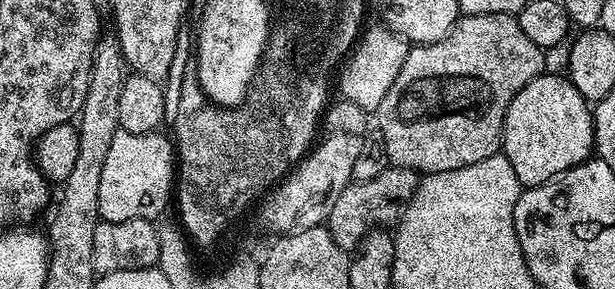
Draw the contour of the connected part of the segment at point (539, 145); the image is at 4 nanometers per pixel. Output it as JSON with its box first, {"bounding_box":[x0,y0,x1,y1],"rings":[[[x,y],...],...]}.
{"bounding_box":[502,75,596,186],"rings":[[[542,75],[530,81],[510,102],[504,119],[504,138],[502,155],[514,166],[514,174],[521,186],[547,184],[564,172],[583,164],[593,155],[596,143],[594,116],[589,101],[572,84],[571,80],[561,76]]]}

